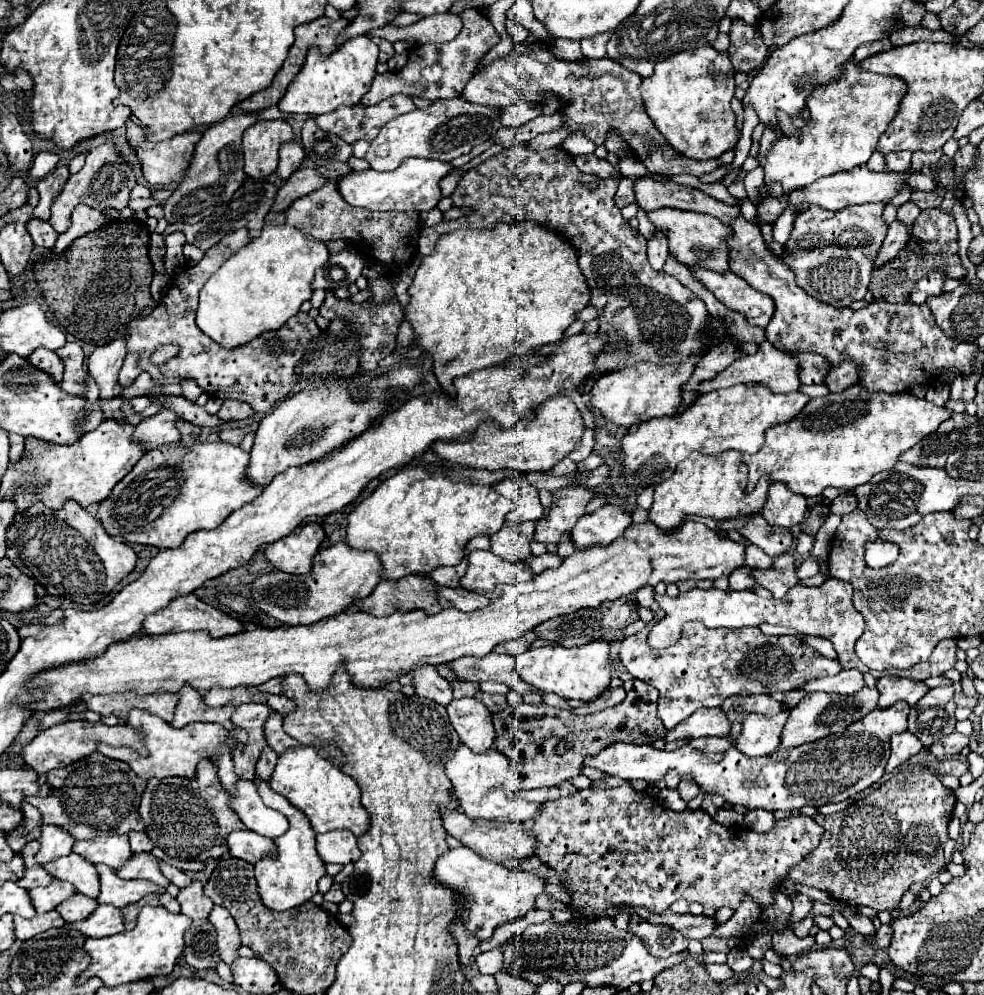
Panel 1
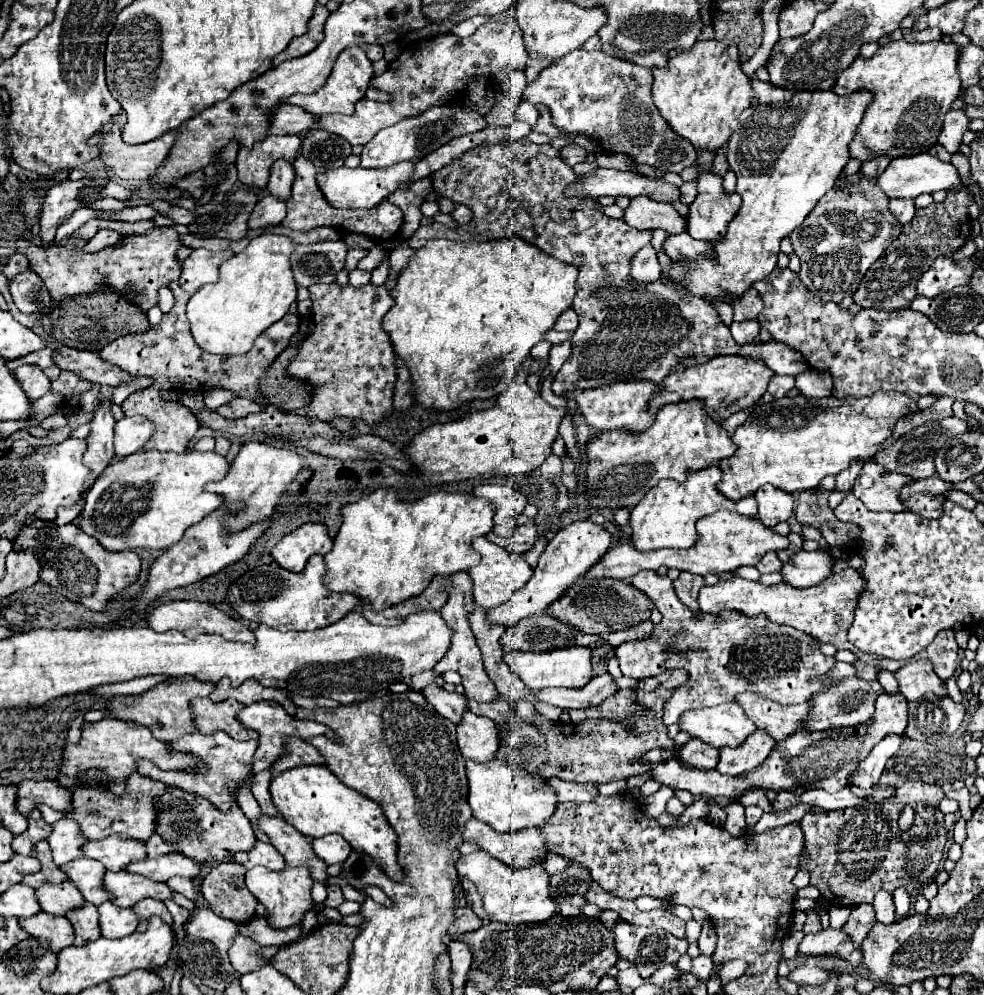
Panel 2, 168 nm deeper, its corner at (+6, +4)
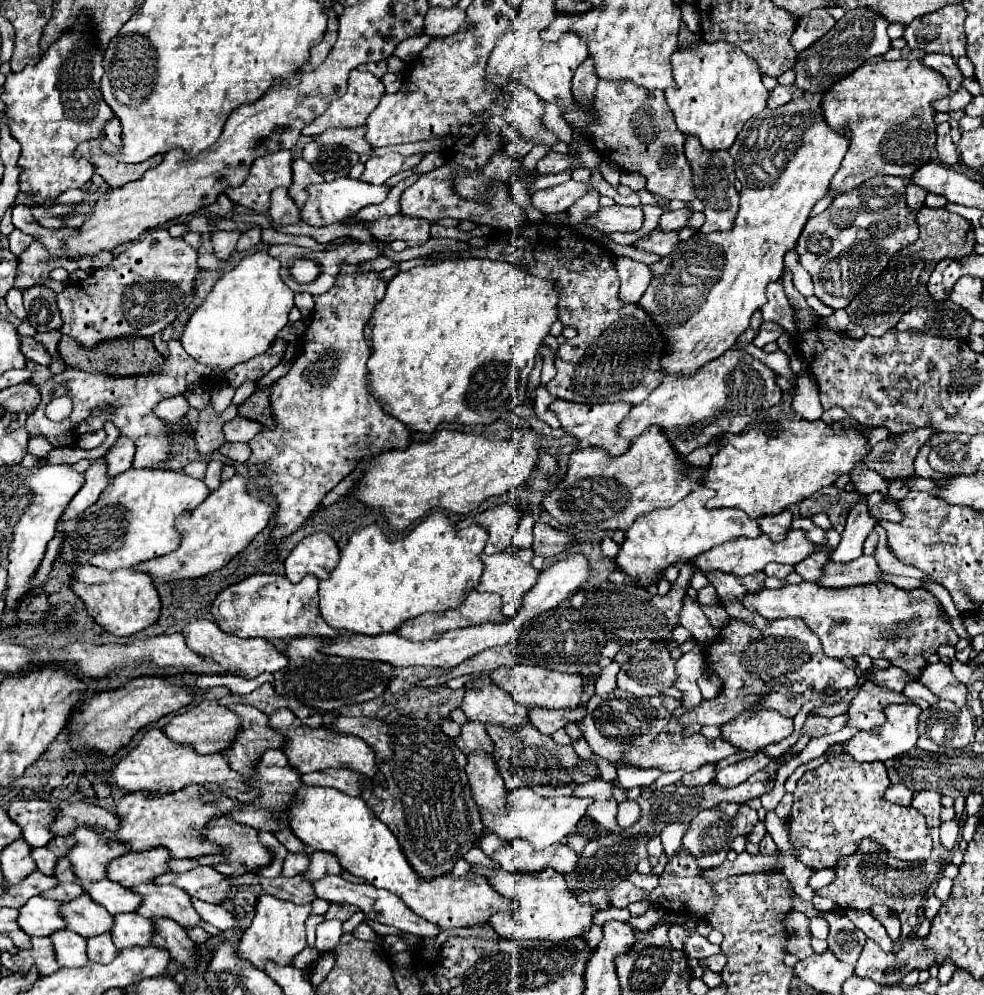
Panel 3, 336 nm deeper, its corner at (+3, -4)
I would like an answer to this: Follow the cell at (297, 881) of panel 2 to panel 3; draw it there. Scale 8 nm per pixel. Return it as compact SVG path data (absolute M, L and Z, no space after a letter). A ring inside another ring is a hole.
M273 894L257 896L257 910L251 926L243 932L239 940L239 954L247 958L253 966L259 968L263 958L275 958L275 962L283 962L283 966L291 964L291 958L301 952L307 944L305 940L305 920L311 916L311 904L293 904L289 900L281 900Z

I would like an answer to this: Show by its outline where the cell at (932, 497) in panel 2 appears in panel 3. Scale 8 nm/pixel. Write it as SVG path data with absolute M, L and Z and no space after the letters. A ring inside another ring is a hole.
M869 494L867 500L871 502L871 514L875 514L877 520L891 520L891 522L903 520L899 500L891 496L883 496L883 494Z

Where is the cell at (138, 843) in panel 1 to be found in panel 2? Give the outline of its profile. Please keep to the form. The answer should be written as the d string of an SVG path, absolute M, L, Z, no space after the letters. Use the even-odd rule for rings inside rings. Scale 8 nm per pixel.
M154 834L150 838L150 842L146 842L146 850L148 850L148 858L156 858L156 856L162 856L162 854L178 852L172 844L166 844L162 838L158 838L158 834Z

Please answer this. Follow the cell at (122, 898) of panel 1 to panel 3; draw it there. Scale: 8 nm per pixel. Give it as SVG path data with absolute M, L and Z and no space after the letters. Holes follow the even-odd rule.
M139 884L131 888L135 894L141 896L141 904L137 908L137 914L145 918L153 916L169 916L177 924L185 926L197 926L199 914L191 906L191 898L185 890L177 886L157 886L157 884Z

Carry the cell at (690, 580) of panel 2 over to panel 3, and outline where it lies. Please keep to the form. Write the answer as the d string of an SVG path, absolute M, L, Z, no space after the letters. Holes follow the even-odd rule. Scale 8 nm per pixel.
M691 596L683 598L683 608L681 608L681 614L679 614L679 624L683 628L687 628L701 644L711 642L711 638L715 638L715 634L717 634L717 630L709 624L707 616L703 614L701 606Z

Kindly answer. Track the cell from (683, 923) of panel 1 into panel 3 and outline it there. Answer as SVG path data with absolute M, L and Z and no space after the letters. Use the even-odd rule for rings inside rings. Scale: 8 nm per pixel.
M671 924L669 926L669 936L671 936L671 944L679 950L683 950L683 938L685 938L685 928L683 926L679 926L679 924Z

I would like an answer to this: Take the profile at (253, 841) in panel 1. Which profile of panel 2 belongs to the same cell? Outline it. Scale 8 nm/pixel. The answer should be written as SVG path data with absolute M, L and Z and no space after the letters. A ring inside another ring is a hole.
M260 840L254 844L254 848L250 852L234 854L234 860L238 864L246 866L248 870L254 868L254 866L264 866L268 870L284 870L286 868L282 854L272 844L266 844L266 842L260 842Z

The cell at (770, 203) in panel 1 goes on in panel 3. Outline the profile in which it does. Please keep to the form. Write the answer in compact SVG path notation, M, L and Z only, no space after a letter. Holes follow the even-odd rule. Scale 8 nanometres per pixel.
M803 94L801 98L791 100L787 106L779 106L779 108L775 108L775 110L765 108L759 116L751 118L751 120L743 126L743 130L739 132L735 144L733 144L731 150L729 150L731 158L735 160L735 174L737 174L737 178L739 178L741 184L743 184L743 188L741 188L741 192L739 192L739 194L741 194L741 206L739 206L739 214L737 214L737 218L735 218L735 226L729 230L729 234L711 232L711 234L703 234L703 238L699 238L697 234L693 234L687 242L681 242L667 258L661 258L657 264L651 264L651 270L655 272L655 276L653 276L653 280L651 280L651 286L647 288L647 292L643 294L643 298L639 300L639 304L651 314L651 318L657 322L657 326L661 328L661 332L665 334L665 338L669 340L671 354L667 354L667 358L663 358L663 368L665 368L667 372L693 374L693 372L695 372L697 368L701 368L705 362L709 362L709 360L721 356L723 352L727 352L727 350L737 342L739 334L747 330L749 320L751 320L751 314L753 314L755 310L759 310L759 308L763 306L763 302L767 302L767 296L765 296L767 284L781 278L783 268L785 268L785 266L783 266L783 256L785 256L785 252L791 250L791 248L795 248L797 238L799 238L803 226L807 224L813 206L827 194L829 184L831 184L831 178L833 178L835 172L839 170L841 160L843 160L847 148L849 148L849 130L847 130L847 134L841 134L841 132L833 130L833 128L825 122L823 110L821 110L821 106L819 106L819 94Z

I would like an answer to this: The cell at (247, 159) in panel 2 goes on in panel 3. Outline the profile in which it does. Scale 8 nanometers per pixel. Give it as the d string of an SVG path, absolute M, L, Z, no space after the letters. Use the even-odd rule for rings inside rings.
M279 150L275 154L261 156L253 162L249 178L235 188L227 188L225 196L245 208L251 208L259 214L269 210L269 194L277 186L291 186L293 152Z

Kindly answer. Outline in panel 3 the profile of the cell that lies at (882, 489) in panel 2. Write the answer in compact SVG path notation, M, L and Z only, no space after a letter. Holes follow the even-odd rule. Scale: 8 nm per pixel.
M861 496L861 500L851 508L843 536L841 536L841 544L833 550L829 560L847 564L847 562L859 558L863 554L861 550L863 550L865 536L875 528L875 524L877 524L877 520L869 510L867 498Z

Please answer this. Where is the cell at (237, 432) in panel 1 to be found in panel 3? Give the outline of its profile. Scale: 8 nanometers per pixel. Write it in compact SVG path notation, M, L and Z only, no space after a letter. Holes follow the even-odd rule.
M209 460L209 466L207 466L207 474L205 474L205 482L211 490L215 490L219 484L221 484L221 468L223 468L223 462L221 460Z

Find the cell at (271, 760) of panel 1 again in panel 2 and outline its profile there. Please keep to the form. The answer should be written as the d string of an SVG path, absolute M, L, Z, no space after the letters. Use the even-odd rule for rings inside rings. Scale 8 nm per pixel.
M264 770L264 772L256 774L254 784L252 784L252 794L254 794L254 798L258 800L258 804L260 804L260 808L262 808L264 814L268 814L268 816L278 816L278 810L276 810L276 806L272 804L270 790L268 790L270 780L272 780L272 772L270 772L270 770Z

